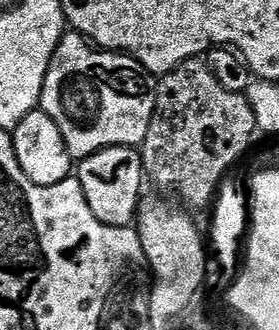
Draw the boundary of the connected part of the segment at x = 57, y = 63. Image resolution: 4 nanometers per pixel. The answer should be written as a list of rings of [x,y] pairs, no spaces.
[[[74,31],[64,32],[63,37],[57,43],[57,51],[53,51],[53,59],[49,63],[49,71],[45,75],[45,87],[39,100],[40,106],[61,127],[61,139],[65,139],[65,147],[69,147],[72,158],[82,159],[89,157],[103,148],[121,147],[122,145],[139,147],[142,146],[145,135],[149,131],[149,123],[153,119],[153,111],[157,103],[157,77],[156,74],[150,73],[136,57],[129,57],[126,53],[118,51],[108,51],[96,47],[88,41],[81,33]]]

